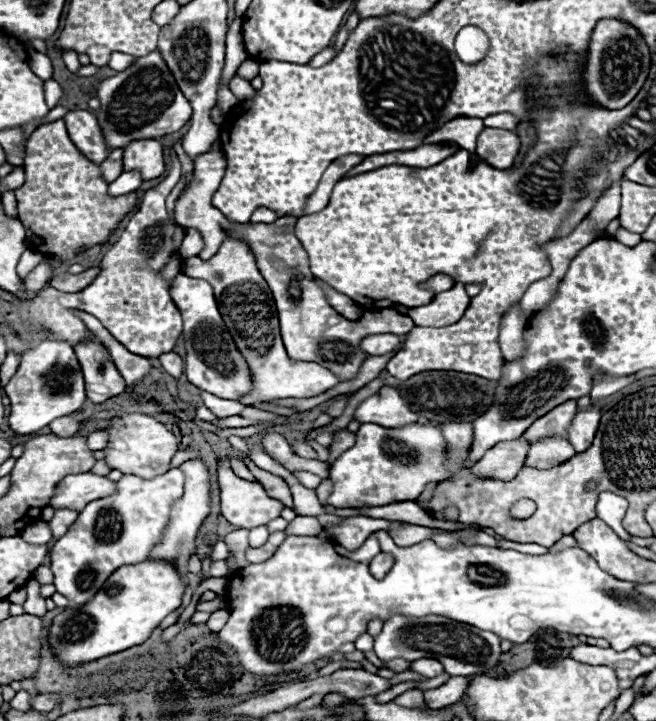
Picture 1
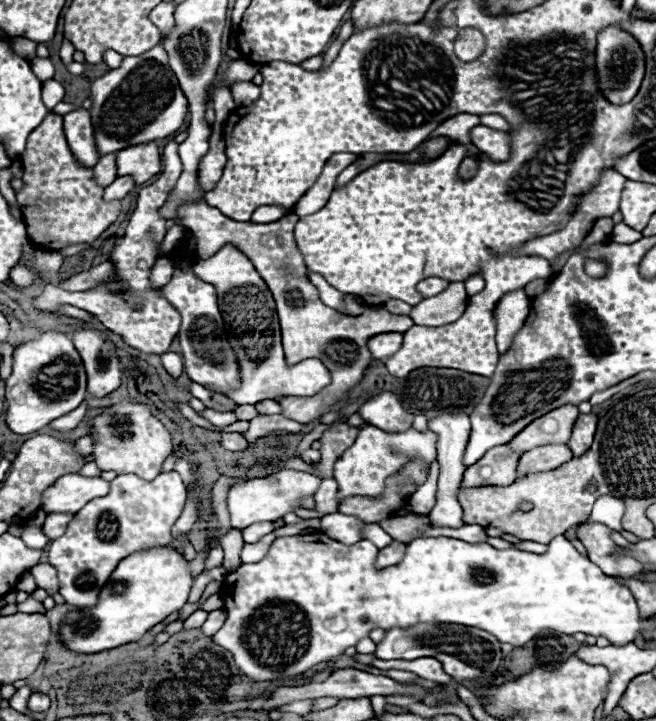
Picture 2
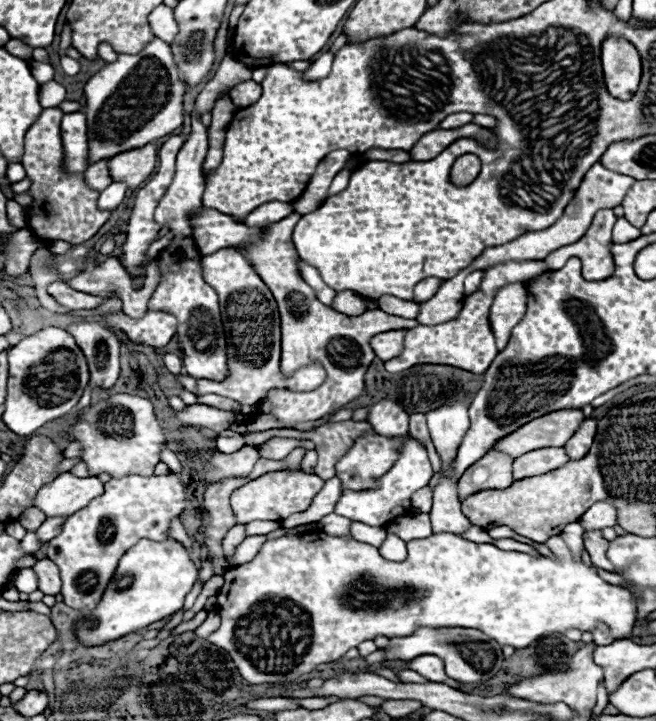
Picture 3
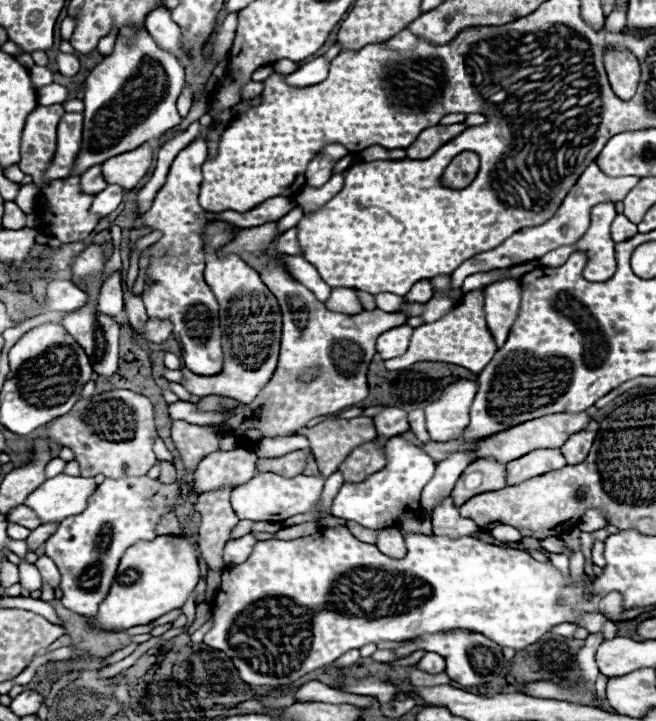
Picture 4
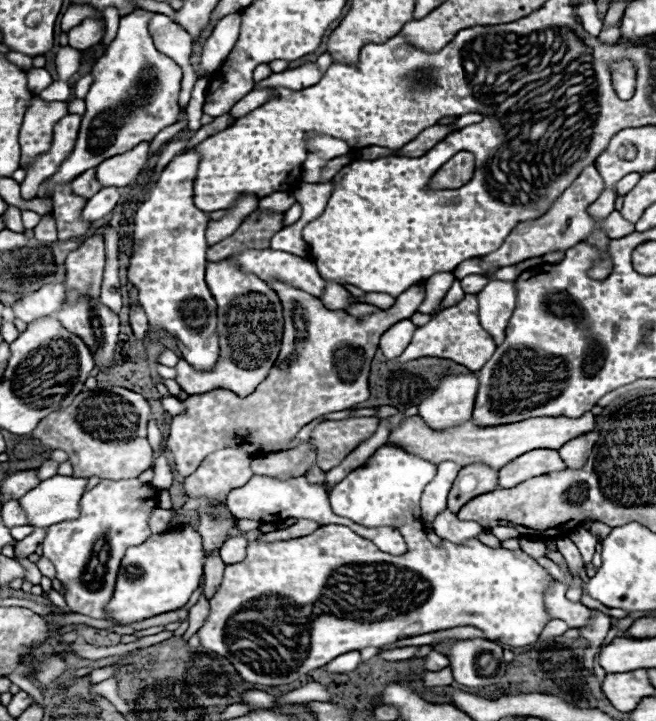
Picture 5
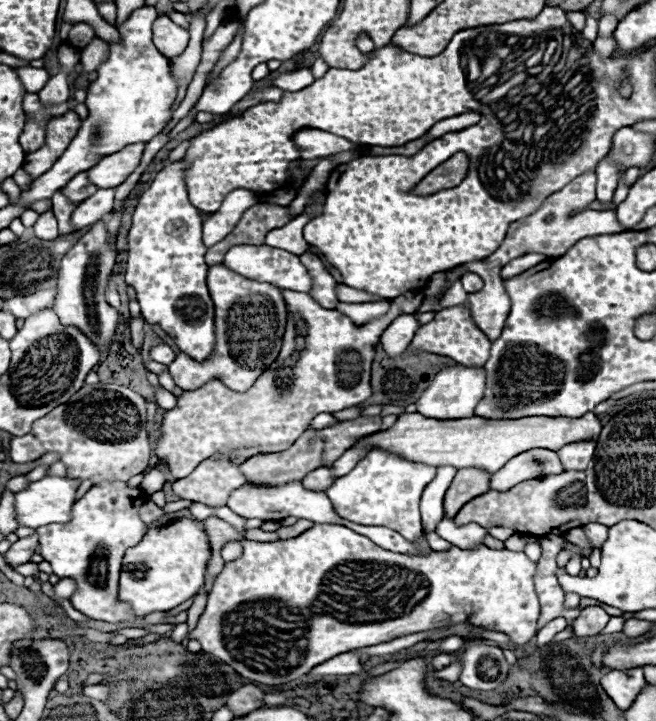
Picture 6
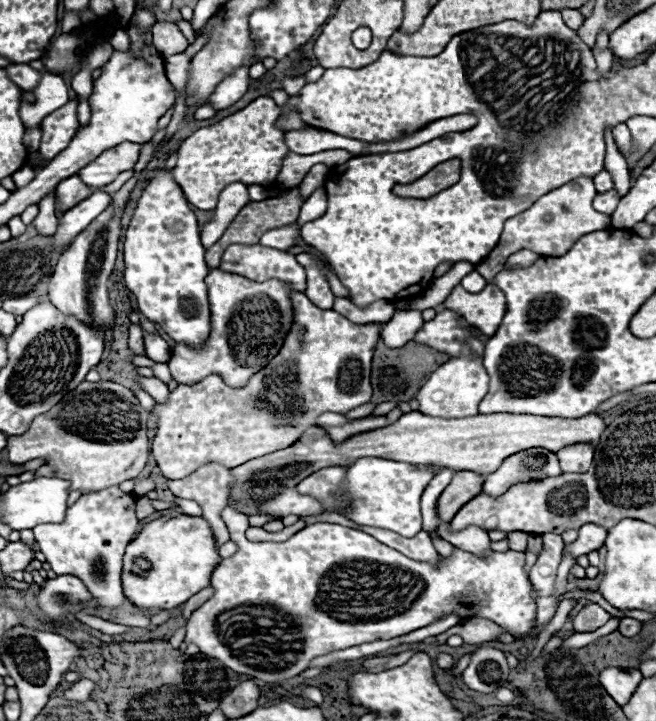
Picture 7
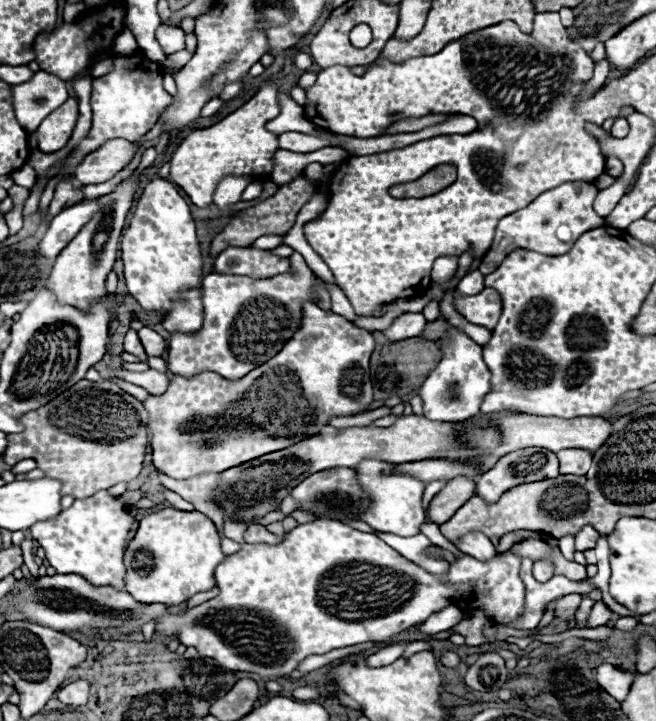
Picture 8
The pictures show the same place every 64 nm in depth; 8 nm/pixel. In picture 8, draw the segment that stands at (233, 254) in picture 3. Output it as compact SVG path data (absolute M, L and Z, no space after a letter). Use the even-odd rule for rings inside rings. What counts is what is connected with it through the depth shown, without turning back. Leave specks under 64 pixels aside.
M292 252L290 256L290 272L266 280L254 280L248 276L232 276L232 274L208 274L202 280L202 304L204 304L202 328L192 334L180 332L170 334L168 368L184 376L194 376L194 372L212 370L228 380L238 380L238 376L244 376L246 372L270 360L294 336L294 332L302 324L302 304L316 302L312 292L314 292L314 272L306 266L304 258L298 252ZM144 326L144 328L138 330L138 336L140 336L140 342L142 342L142 346L144 346L144 350L146 350L148 356L160 356L162 354L164 340L162 340L160 334L156 334L154 330L150 330L150 328Z

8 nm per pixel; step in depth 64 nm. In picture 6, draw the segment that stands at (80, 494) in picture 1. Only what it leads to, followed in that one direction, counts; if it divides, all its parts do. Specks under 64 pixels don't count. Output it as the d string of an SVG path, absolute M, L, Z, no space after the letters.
M46 476L30 482L14 494L14 512L18 526L38 528L46 524L62 524L70 520L70 508L78 490L78 480Z

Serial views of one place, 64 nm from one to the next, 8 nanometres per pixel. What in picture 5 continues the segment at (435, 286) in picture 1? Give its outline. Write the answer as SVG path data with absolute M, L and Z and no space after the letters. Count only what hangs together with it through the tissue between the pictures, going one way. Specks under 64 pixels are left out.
M276 282L268 284L278 292L284 306L280 356L266 380L262 380L246 398L234 396L234 392L224 388L214 388L204 394L192 394L182 402L184 412L170 418L168 440L164 446L180 476L190 476L208 454L234 444L234 440L246 440L246 436L254 440L258 432L270 432L266 440L274 440L274 448L286 448L310 420L330 412L356 408L370 396L370 362L382 332L404 318L414 320L416 326L424 326L432 320L432 314L418 312L418 306L424 300L422 284L402 292L390 310L364 318L354 318L344 310L328 310L318 298L298 288Z

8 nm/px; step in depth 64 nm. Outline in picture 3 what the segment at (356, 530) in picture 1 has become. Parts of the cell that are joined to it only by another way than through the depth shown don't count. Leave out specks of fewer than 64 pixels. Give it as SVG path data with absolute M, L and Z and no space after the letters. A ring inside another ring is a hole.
M328 514L324 516L316 526L322 532L330 532L330 534L338 534L338 536L350 536L350 522L338 514ZM428 514L400 516L398 520L394 520L394 524L388 524L386 530L392 532L392 534L398 534L402 540L432 536L432 526L430 526L430 516Z

